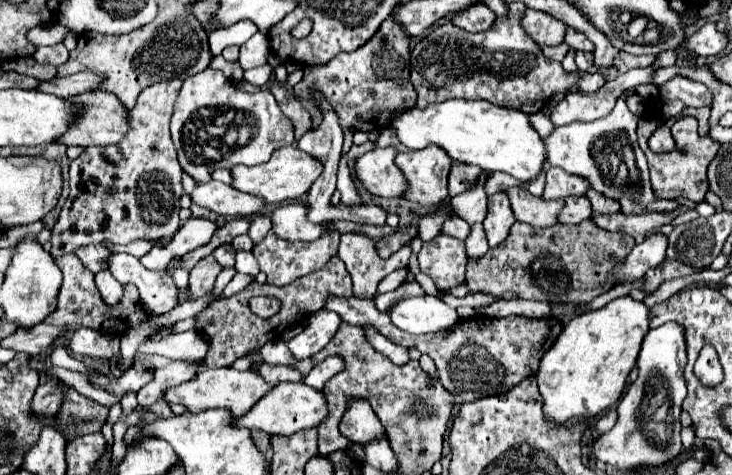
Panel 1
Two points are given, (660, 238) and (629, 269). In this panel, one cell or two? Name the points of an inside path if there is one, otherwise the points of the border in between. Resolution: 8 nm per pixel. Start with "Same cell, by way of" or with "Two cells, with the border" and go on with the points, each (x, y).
Same cell, by way of (639, 258)

